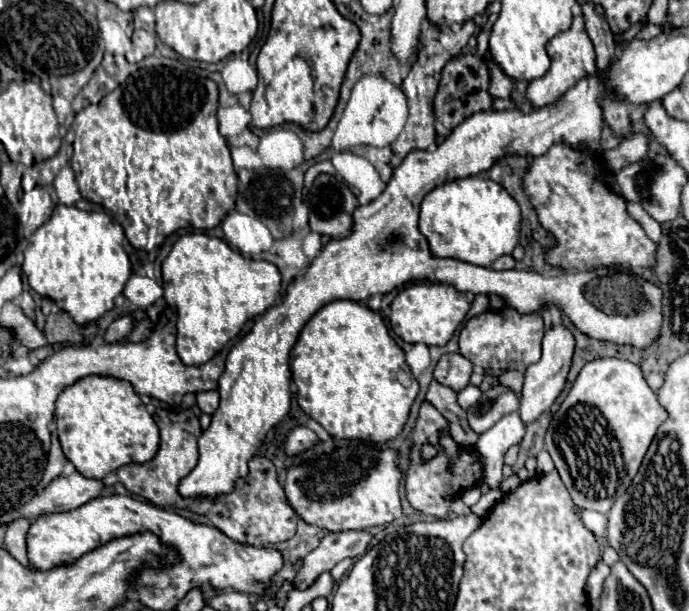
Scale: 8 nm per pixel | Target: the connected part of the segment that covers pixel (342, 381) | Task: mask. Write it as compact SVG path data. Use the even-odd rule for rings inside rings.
M332 301L304 325L290 353L290 369L298 387L298 405L336 439L360 439L378 445L394 439L408 421L410 407L418 395L418 381L382 317L356 301Z

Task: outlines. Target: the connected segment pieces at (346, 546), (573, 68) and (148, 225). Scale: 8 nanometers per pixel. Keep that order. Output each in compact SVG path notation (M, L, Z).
M342 531L326 535L320 545L302 559L302 567L294 577L294 587L304 591L338 561L346 557L360 557L368 549L370 539L372 535L368 531Z
M576 15L574 21L572 21L572 27L568 31L562 31L558 35L554 35L548 45L546 45L546 51L548 51L548 57L552 61L550 69L546 75L534 79L528 83L526 87L526 93L524 97L532 103L534 109L540 109L540 107L546 107L554 101L558 101L570 87L574 87L582 77L586 75L596 75L596 55L594 55L594 45L586 33L586 21L584 21L584 15Z
M152 67L152 69L136 71L122 85L118 85L110 95L106 95L98 105L88 105L76 113L76 119L72 123L76 139L74 139L74 155L70 159L70 165L76 173L76 183L80 187L80 193L84 199L88 199L96 205L102 205L104 209L108 209L112 213L112 217L124 227L124 233L134 249L155 250L164 243L168 235L172 235L174 231L184 229L184 227L194 227L200 231L214 229L234 209L234 201L236 201L236 193L238 193L238 175L232 167L232 157L230 157L230 149L226 145L226 139L218 133L216 107L218 107L218 87L212 79L198 77L192 71Z

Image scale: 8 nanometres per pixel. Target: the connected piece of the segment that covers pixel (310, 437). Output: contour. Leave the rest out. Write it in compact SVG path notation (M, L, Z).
M300 425L300 427L290 431L286 445L284 445L284 451L286 451L288 457L296 457L296 455L312 449L316 443L320 443L320 437L310 427Z

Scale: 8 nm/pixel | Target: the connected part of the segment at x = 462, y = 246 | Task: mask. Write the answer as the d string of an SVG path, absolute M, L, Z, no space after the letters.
M464 177L444 183L428 193L420 205L420 233L428 239L432 257L452 257L472 265L490 267L498 257L510 255L518 245L520 235L520 207L510 193L498 183L482 177Z

